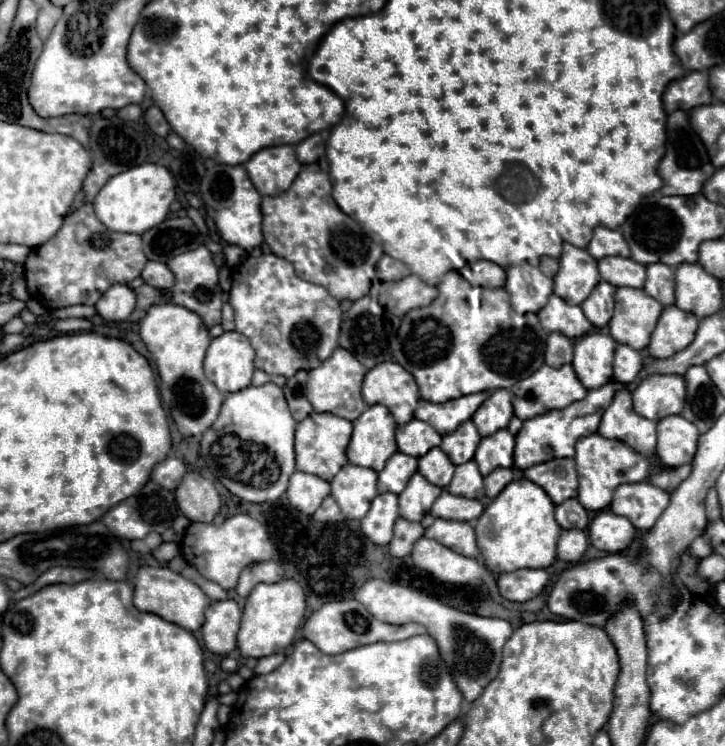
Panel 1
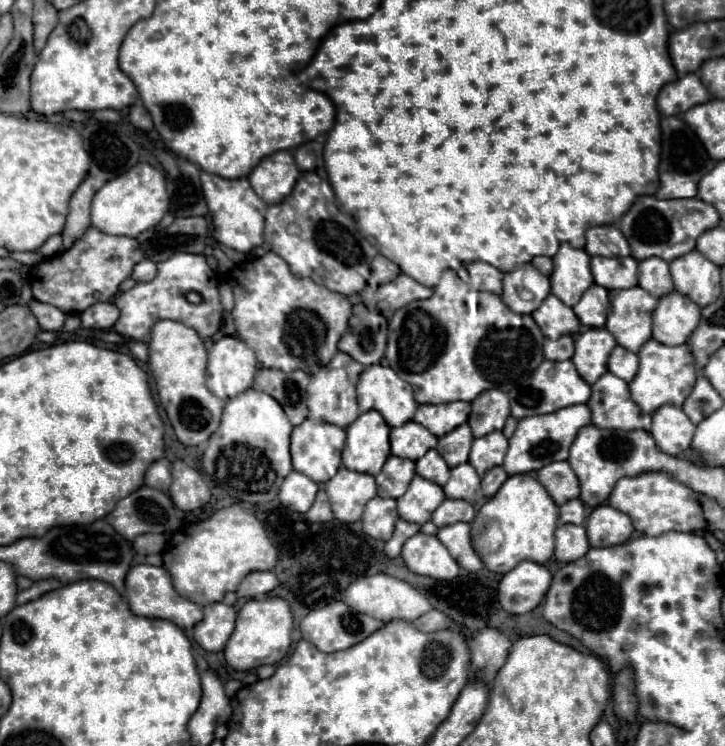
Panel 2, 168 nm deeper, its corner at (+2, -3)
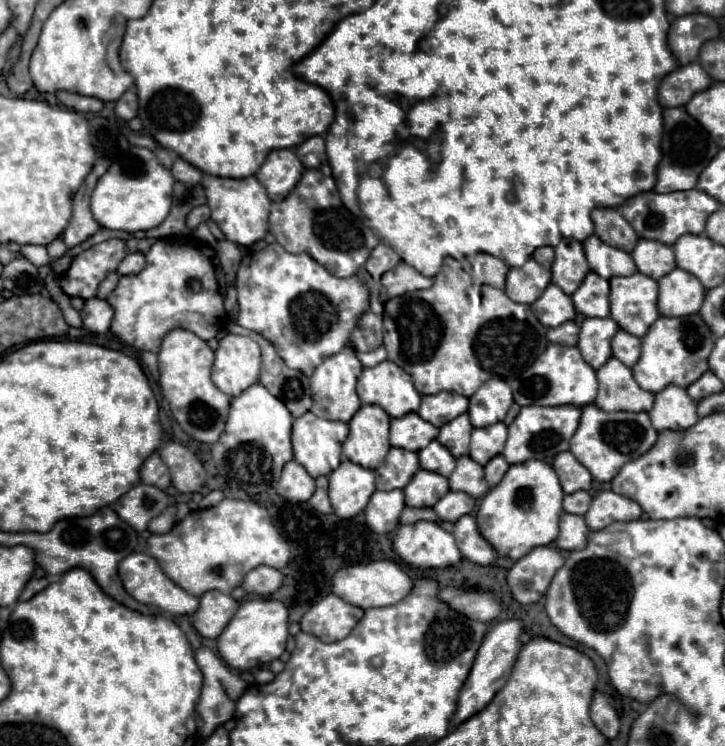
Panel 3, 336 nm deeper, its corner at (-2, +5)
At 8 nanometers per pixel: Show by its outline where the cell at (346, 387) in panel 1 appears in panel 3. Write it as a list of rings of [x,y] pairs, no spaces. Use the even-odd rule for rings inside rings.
[[[345,346],[339,354],[325,358],[325,362],[311,376],[311,392],[313,392],[311,412],[325,420],[349,422],[349,418],[353,418],[353,414],[361,408],[361,400],[355,390],[361,370],[363,370],[363,364],[359,362],[359,358],[351,346]]]

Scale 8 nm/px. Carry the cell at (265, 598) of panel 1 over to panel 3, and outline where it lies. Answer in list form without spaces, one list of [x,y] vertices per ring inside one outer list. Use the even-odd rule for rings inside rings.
[[[249,598],[245,600],[237,614],[231,618],[229,626],[217,640],[217,650],[221,658],[235,670],[253,670],[281,658],[285,652],[285,642],[289,636],[289,610],[279,600],[269,598]]]

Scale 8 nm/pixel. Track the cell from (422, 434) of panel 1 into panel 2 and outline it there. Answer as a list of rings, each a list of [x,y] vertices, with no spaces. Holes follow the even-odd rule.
[[[407,422],[405,426],[391,428],[391,454],[399,458],[419,460],[427,450],[437,446],[437,438],[417,422]]]

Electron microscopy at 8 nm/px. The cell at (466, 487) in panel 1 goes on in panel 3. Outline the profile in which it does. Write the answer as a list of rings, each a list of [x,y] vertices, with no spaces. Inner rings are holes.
[[[469,456],[457,458],[457,468],[449,476],[449,488],[467,492],[473,498],[485,496],[489,486],[487,486],[487,482],[483,478],[483,466],[473,462]]]

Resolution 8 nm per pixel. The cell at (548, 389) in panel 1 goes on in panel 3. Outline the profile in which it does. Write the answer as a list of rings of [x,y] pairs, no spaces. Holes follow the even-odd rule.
[[[549,344],[547,350],[535,360],[535,364],[523,372],[519,386],[515,388],[515,402],[519,406],[575,404],[583,408],[587,404],[593,404],[595,396],[597,396],[595,370],[581,358],[577,346],[559,346],[559,344]]]

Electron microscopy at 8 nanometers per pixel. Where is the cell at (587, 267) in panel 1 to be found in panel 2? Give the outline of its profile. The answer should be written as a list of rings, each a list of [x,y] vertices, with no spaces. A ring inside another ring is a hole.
[[[561,244],[559,252],[553,256],[553,264],[555,268],[551,274],[551,292],[567,306],[575,306],[581,294],[593,284],[589,254],[569,244]]]

